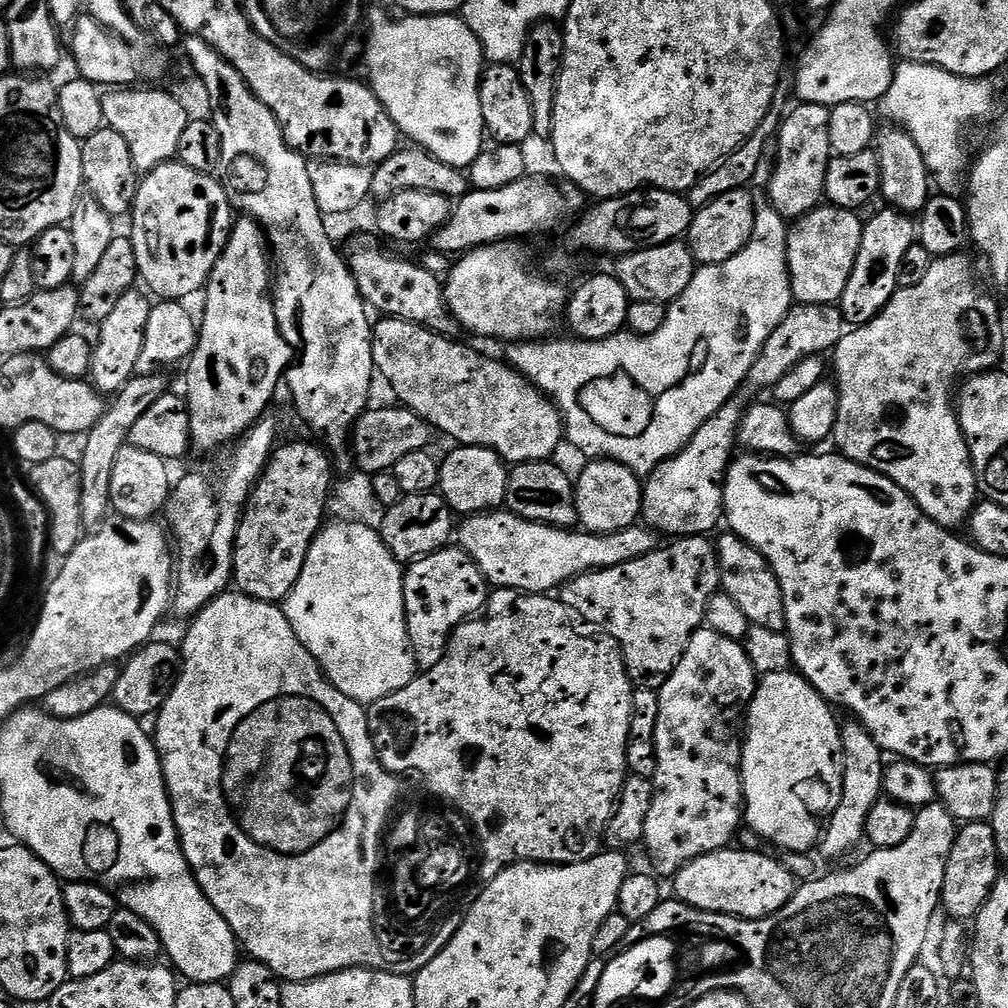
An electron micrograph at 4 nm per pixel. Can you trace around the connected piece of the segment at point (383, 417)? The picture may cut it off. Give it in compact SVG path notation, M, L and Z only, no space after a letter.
M403 406L396 408L369 407L361 413L351 428L350 449L355 467L361 473L387 472L406 454L425 451L429 447L433 429L419 416Z

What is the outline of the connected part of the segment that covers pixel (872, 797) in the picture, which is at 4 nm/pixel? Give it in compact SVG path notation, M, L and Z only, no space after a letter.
M855 722L845 723L840 729L840 769L842 770L841 790L835 798L834 807L822 829L822 839L818 844L821 852L828 860L840 860L847 852L855 850L864 840L866 818L870 818L870 810L874 810L876 801L884 792L884 775L886 756L880 747Z

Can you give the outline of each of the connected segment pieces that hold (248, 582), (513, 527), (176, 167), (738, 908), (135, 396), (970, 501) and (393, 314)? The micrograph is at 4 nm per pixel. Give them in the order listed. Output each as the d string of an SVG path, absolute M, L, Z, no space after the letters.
M281 443L268 459L264 475L248 496L248 505L244 507L240 524L236 527L236 549L232 555L232 579L235 587L245 596L252 596L255 600L282 602L302 574L312 539L325 523L330 485L334 480L329 453L320 444L319 446Z
M497 510L463 517L458 524L458 546L482 570L489 585L548 594L584 572L622 566L622 562L634 562L634 558L650 554L658 546L658 536L640 522L626 530L599 536L597 532L552 528L549 524L524 520L507 510Z
M169 162L147 173L137 183L131 220L130 239L134 246L134 258L138 258L138 276L145 284L143 287L153 297L160 296L156 298L161 301L184 302L187 296L194 295L196 291L197 295L207 285L208 276L214 270L232 232L234 209L226 198L224 185L215 175L198 174L198 170L190 170L190 166Z
M729 846L724 848L721 852L711 852L702 858L694 858L694 862L690 862L683 870L676 873L674 883L676 883L676 892L674 892L675 899L679 900L681 904L689 904L691 908L697 908L703 912L724 912L728 916L738 916L741 920L761 920L763 916L773 916L778 910L782 910L782 906L786 906L786 902L790 902L790 898L796 892L798 887L798 880L792 877L792 872L784 864L779 864L772 856L763 856L763 851L760 850L739 850L735 852L735 847Z
M161 373L133 376L130 382L116 393L105 409L103 418L88 433L84 458L79 464L82 474L82 520L85 529L94 530L101 521L107 519L111 511L110 477L113 474L114 461L119 450L127 445L129 432L133 429L134 423L150 410L150 406L154 405L158 398L169 393L168 382L163 376L165 375Z
M964 254L942 256L933 259L930 270L922 277L918 286L897 287L896 293L890 298L888 305L870 322L855 325L845 331L844 337L837 342L831 353L830 368L836 371L835 386L838 392L838 418L834 422L831 439L836 440L839 455L859 464L865 464L870 470L890 478L899 488L925 512L934 522L949 530L960 530L965 527L973 506L978 502L976 471L972 465L972 455L968 449L966 438L960 429L960 418L954 407L954 389L969 376L979 376L981 372L995 369L996 355L1004 348L1004 324L1000 321L1000 308L996 300L980 285L972 270L972 264Z
M352 236L348 240L348 252L346 248L348 268L367 307L373 313L380 312L376 314L381 317L422 324L441 336L455 337L458 325L448 312L441 277L428 272L419 263L411 264L400 256L391 256L373 236Z

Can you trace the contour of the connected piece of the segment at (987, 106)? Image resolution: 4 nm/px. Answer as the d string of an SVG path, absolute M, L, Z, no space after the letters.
M905 60L895 65L890 82L890 90L886 90L884 99L879 101L878 108L884 111L885 121L891 122L900 128L910 138L914 138L914 146L922 150L922 158L928 167L928 175L934 181L941 193L952 194L957 190L956 183L961 183L966 172L966 160L964 164L964 144L960 141L960 135L964 132L967 124L976 124L984 120L997 107L996 88L993 81L988 78L968 80L965 76L955 76L946 70L942 70L933 64L919 64Z

